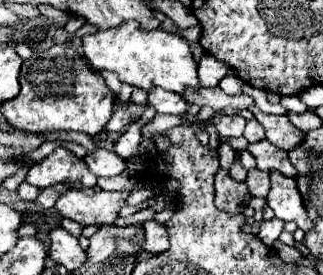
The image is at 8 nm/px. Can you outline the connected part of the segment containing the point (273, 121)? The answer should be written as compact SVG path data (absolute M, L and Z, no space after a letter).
M256 109L256 119L264 127L266 139L282 151L292 151L292 147L298 147L304 141L304 133L292 127L286 115L266 115Z

